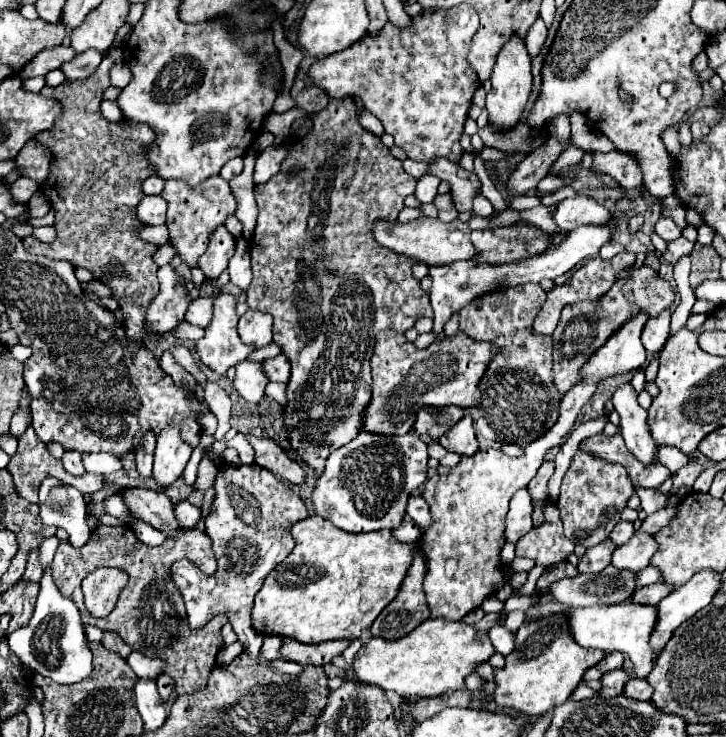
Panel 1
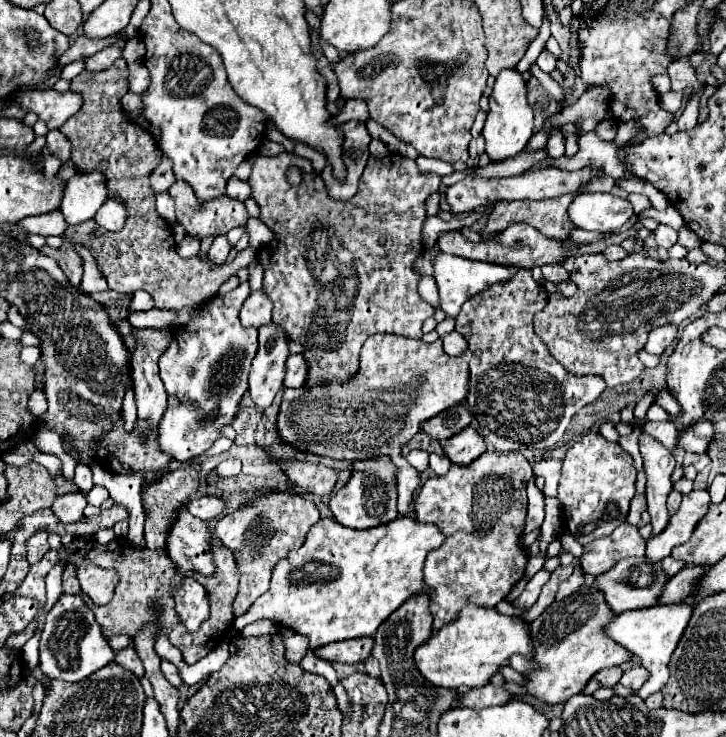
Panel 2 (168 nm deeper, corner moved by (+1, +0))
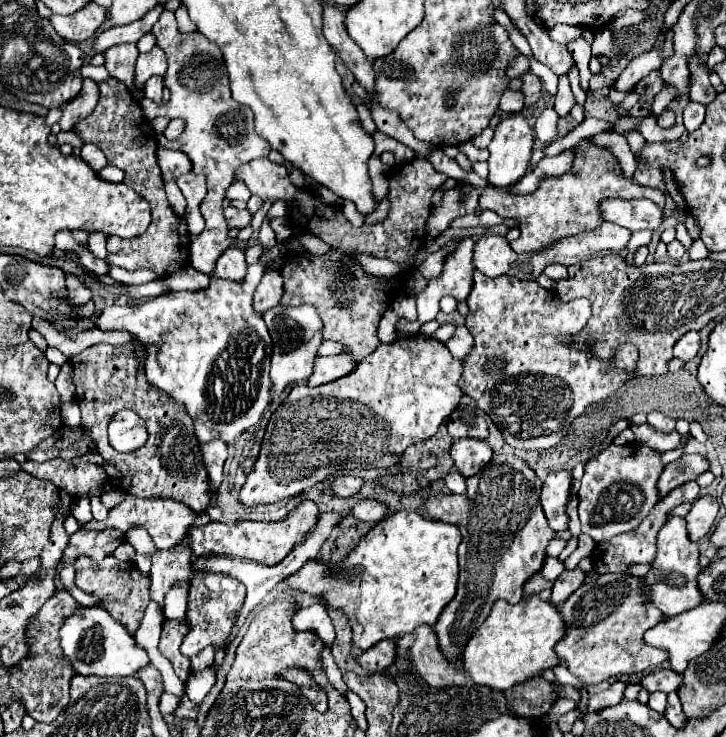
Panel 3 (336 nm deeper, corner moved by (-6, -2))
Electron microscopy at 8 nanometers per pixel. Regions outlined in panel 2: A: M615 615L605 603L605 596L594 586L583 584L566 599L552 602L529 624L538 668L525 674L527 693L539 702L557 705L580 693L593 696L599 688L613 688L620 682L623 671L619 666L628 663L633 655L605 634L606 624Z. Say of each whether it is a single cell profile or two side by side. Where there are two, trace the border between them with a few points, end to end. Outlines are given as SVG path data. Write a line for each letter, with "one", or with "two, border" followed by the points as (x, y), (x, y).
A: two, border (618, 667), (611, 666), (601, 669), (583, 687), (582, 692)

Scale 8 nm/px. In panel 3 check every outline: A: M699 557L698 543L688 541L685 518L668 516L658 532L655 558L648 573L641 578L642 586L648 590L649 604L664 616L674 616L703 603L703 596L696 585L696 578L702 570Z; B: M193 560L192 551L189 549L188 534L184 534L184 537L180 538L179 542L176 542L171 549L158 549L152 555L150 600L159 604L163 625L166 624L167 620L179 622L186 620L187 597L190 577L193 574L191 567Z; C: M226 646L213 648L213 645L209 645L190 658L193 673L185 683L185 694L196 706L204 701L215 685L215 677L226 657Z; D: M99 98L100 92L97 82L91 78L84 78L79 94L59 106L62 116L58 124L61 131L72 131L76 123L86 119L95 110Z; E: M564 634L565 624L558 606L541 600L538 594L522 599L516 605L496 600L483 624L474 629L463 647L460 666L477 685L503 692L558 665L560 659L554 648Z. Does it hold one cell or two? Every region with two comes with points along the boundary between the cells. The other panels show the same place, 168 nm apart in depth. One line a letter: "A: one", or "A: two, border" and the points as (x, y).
A: one
B: two, border (189, 581), (177, 583), (165, 595), (163, 613), (168, 619)
C: two, border (215, 648), (212, 662), (193, 673)
D: one
E: one

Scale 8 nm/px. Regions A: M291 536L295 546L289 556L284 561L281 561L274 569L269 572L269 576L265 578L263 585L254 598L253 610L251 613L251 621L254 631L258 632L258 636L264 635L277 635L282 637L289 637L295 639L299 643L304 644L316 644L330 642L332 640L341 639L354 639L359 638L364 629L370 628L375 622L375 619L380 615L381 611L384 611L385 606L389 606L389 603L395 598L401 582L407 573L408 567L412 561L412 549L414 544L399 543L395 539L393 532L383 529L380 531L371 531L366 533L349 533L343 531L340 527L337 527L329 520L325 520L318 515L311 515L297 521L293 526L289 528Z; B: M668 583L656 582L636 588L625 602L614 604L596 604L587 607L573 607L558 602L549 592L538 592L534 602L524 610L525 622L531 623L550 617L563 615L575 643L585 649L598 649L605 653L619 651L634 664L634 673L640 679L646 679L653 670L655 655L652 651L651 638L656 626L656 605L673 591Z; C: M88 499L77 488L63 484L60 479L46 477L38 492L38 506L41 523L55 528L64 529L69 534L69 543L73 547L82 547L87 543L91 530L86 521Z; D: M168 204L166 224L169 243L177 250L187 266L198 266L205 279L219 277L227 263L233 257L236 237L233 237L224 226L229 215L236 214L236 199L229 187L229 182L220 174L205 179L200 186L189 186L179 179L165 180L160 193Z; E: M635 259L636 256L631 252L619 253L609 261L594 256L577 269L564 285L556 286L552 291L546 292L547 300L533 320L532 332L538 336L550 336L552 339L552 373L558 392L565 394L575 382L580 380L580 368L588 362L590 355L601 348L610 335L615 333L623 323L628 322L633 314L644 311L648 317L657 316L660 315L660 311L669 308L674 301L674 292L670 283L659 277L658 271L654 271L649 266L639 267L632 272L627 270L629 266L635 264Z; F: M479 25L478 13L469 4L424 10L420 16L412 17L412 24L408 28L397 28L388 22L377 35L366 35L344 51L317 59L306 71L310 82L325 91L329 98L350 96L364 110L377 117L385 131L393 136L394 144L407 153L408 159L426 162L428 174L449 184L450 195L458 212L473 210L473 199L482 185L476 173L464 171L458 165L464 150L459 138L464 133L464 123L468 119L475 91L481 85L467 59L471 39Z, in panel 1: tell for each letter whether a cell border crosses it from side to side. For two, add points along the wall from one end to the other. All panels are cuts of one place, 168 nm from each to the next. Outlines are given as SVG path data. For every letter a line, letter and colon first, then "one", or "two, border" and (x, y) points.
A: one
B: two, border (627, 600), (641, 604), (655, 606)
C: one
D: two, border (223, 226), (218, 226), (208, 236), (204, 253), (197, 260), (198, 265)
E: two, border (626, 269), (616, 276), (610, 289), (597, 298), (569, 303), (559, 313), (550, 336)
F: two, border (426, 162), (434, 157), (446, 157), (457, 162)

